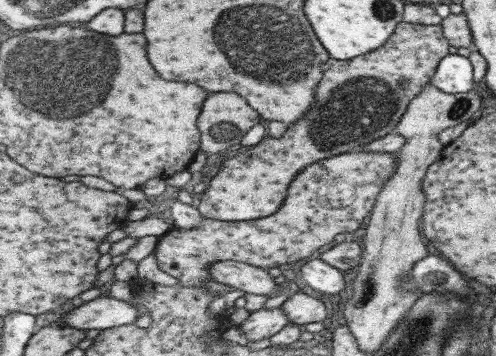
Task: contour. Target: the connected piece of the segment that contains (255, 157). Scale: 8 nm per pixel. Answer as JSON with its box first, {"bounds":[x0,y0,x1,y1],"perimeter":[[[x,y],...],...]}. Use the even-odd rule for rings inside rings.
{"bounds":[198,21,450,222],"perimeter":[[[402,21],[396,26],[388,41],[377,50],[354,59],[330,59],[322,67],[323,79],[319,82],[315,105],[307,112],[304,120],[290,126],[280,139],[263,139],[252,149],[228,160],[224,168],[210,181],[208,189],[203,192],[198,208],[206,218],[228,222],[252,221],[276,215],[286,203],[286,197],[296,178],[312,163],[348,152],[360,152],[362,146],[393,134],[412,99],[431,83],[438,63],[446,55],[450,55],[450,45],[442,33],[441,25],[420,25]]]}

